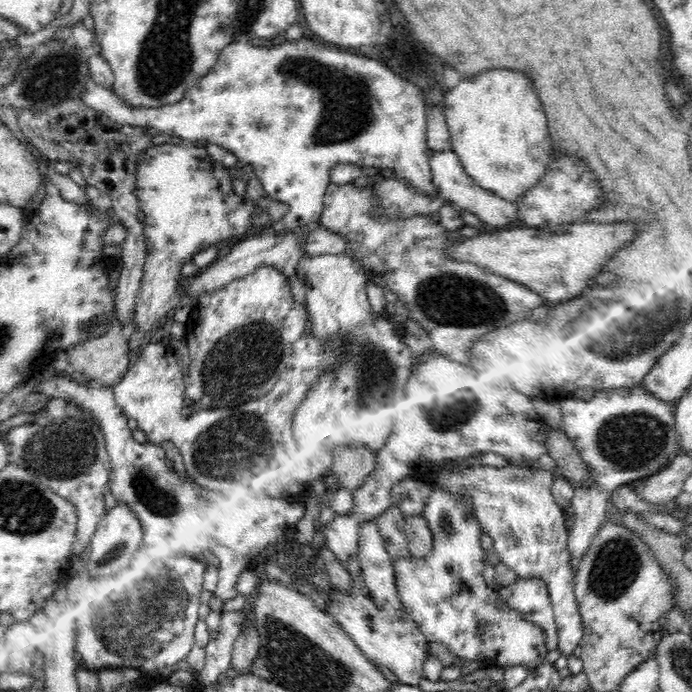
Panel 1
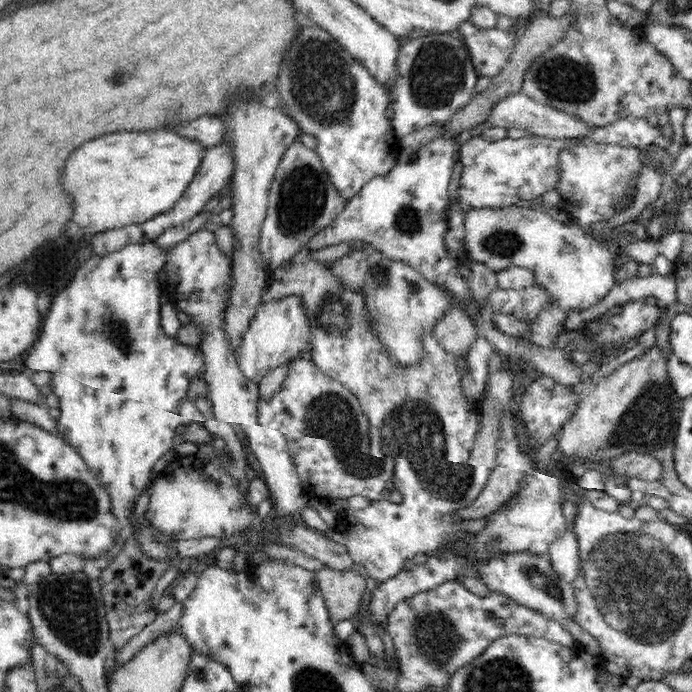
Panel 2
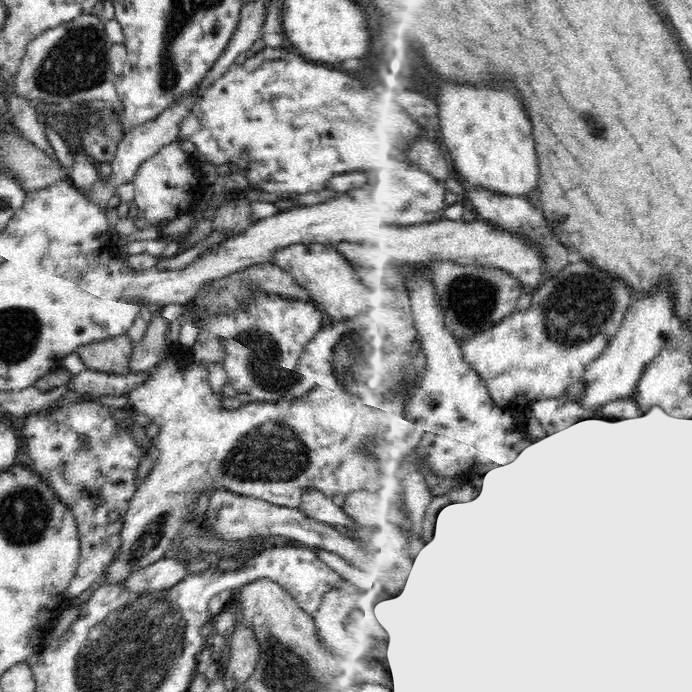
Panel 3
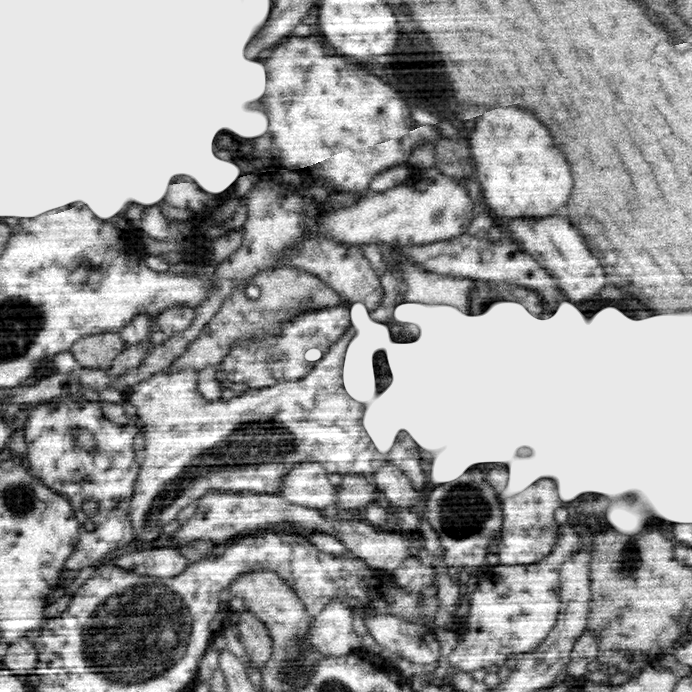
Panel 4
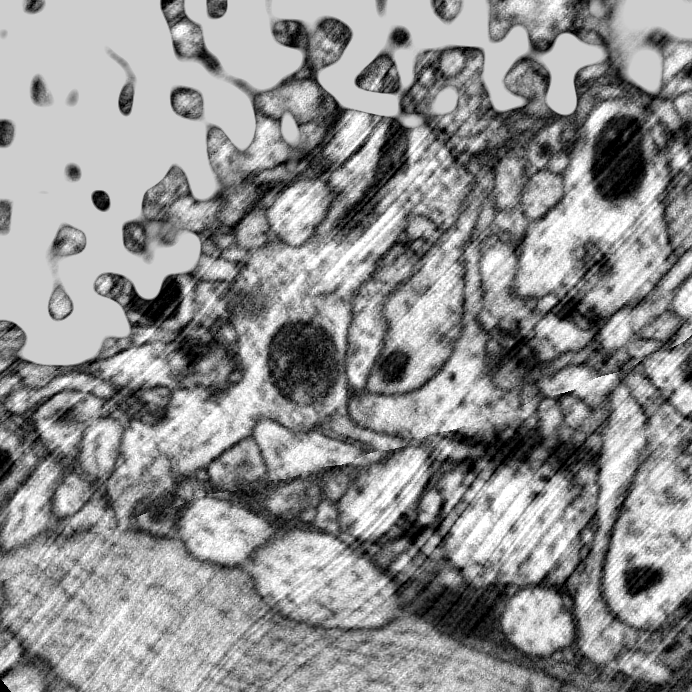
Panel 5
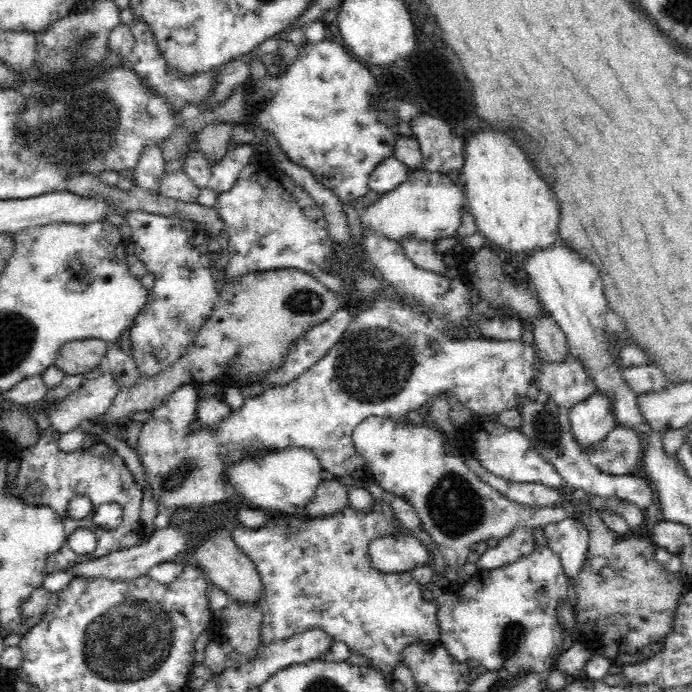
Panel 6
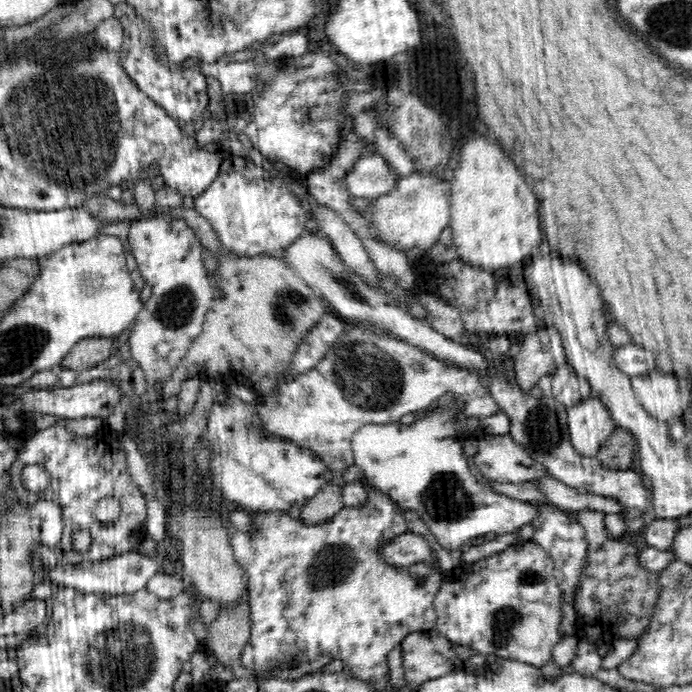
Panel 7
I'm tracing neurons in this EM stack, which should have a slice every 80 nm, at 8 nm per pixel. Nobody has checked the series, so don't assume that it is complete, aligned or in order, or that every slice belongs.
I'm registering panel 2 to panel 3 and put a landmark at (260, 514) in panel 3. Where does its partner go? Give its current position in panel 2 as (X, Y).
(482, 459)

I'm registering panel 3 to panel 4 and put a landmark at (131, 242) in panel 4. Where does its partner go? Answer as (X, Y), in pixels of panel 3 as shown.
(110, 243)

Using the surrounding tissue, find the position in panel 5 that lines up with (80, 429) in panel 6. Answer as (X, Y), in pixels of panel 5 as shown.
(499, 127)

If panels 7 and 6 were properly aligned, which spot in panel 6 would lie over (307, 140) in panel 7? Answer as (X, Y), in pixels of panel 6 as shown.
(330, 137)

